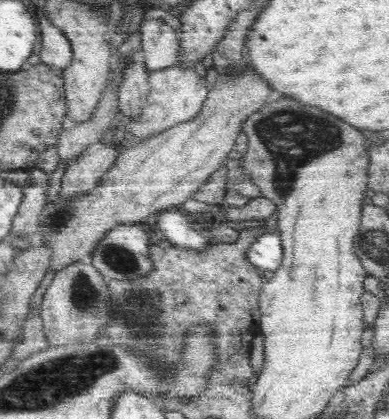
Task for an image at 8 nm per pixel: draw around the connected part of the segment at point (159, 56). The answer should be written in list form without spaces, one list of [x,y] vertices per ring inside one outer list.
[[[147,19],[140,23],[141,60],[148,72],[174,66],[180,58],[180,35],[162,19]]]

